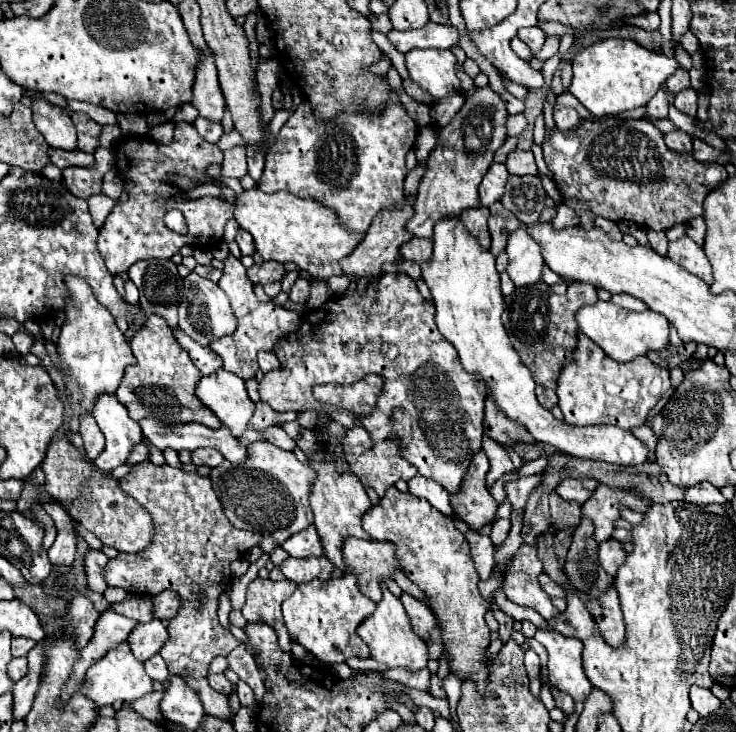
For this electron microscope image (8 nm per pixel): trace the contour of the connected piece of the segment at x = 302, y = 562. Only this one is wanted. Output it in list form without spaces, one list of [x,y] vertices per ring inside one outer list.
[[[309,557],[309,559],[285,559],[279,569],[283,571],[283,575],[295,583],[309,583],[319,575],[319,561],[317,557]]]

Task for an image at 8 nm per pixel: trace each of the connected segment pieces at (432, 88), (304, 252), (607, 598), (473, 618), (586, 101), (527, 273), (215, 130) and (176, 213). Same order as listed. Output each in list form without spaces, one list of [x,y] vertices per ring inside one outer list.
[[[413,49],[405,55],[411,81],[427,89],[435,99],[461,93],[457,59],[449,49]]]
[[[261,189],[243,191],[243,195],[235,201],[235,219],[239,227],[253,235],[255,251],[263,257],[263,261],[293,261],[299,269],[311,273],[313,279],[341,275],[339,261],[353,253],[363,239],[363,235],[353,235],[347,227],[343,229],[341,221],[323,203],[317,203],[315,199],[301,199],[287,191],[271,195]]]
[[[609,587],[609,591],[601,595],[601,599],[585,599],[585,607],[593,615],[603,639],[611,647],[619,647],[625,639],[625,623],[615,587]]]
[[[389,487],[385,497],[365,513],[361,523],[371,539],[393,541],[403,573],[425,593],[429,607],[439,621],[449,671],[461,681],[473,681],[483,695],[489,681],[485,649],[491,643],[485,613],[491,609],[491,603],[485,601],[477,589],[479,575],[463,533],[455,529],[449,517],[433,509],[429,501],[417,499],[411,493],[401,493],[397,487]]]
[[[609,37],[581,49],[575,55],[573,83],[569,91],[595,117],[615,115],[645,105],[659,91],[659,85],[677,71],[677,67],[679,63],[663,53],[653,53],[631,39]]]
[[[525,225],[513,231],[513,235],[509,235],[507,255],[507,273],[515,287],[527,287],[541,279],[541,271],[545,265],[541,247],[537,247],[537,241],[529,235],[529,229]]]
[[[197,117],[197,119],[195,119],[195,127],[197,127],[199,135],[201,135],[203,139],[207,139],[209,143],[217,143],[219,137],[223,135],[223,127],[221,127],[219,121],[209,121],[209,119],[205,119],[205,117]]]
[[[178,209],[168,211],[164,217],[167,227],[181,235],[187,234],[187,225],[183,214]]]

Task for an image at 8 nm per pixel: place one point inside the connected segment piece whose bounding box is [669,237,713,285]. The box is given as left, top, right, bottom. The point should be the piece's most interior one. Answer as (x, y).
(685, 252)

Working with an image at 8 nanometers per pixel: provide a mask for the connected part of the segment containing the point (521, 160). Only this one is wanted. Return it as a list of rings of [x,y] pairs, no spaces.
[[[515,149],[513,153],[507,155],[505,167],[511,175],[537,175],[537,165],[531,151]]]

